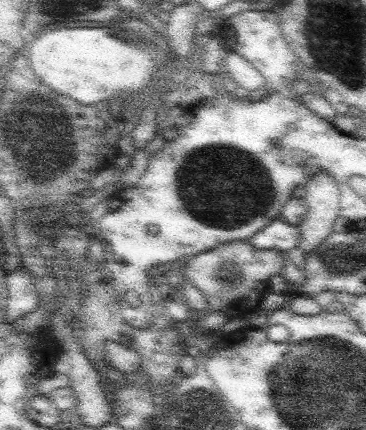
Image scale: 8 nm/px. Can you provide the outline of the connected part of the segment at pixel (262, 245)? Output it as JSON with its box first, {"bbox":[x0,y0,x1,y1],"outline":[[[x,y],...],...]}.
{"bbox":[250,216,301,251],"outline":[[[281,216],[270,222],[263,230],[250,238],[250,243],[259,250],[277,249],[287,251],[297,247],[301,240],[300,226],[285,222]]]}

